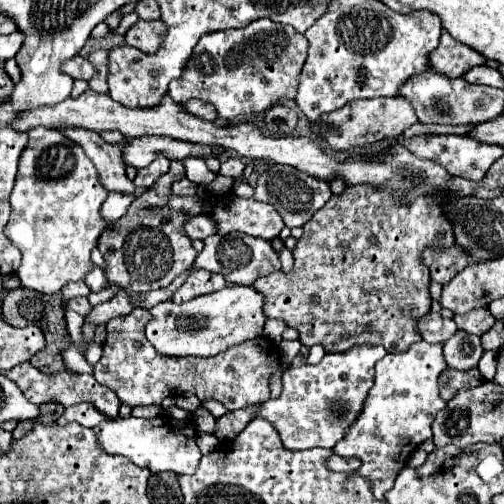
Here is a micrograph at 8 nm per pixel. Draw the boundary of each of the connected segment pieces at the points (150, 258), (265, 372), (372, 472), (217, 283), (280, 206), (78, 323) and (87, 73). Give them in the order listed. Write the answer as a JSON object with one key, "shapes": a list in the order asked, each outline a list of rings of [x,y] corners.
{"shapes":[[[[172,159],[170,161],[170,171],[166,175],[162,175],[148,193],[144,193],[142,197],[136,197],[128,209],[128,213],[124,217],[120,217],[114,225],[108,225],[100,239],[98,239],[98,249],[104,253],[104,261],[106,261],[106,279],[114,285],[118,285],[120,289],[130,289],[130,293],[148,293],[152,289],[164,289],[168,287],[178,275],[182,275],[184,271],[188,271],[192,267],[192,263],[198,257],[198,251],[192,247],[192,241],[184,235],[182,225],[186,219],[186,213],[182,211],[170,211],[166,209],[166,201],[170,201],[172,193],[170,193],[170,185],[174,181],[180,181],[184,177],[184,165],[180,159]]],[[[136,307],[132,313],[114,317],[106,323],[106,343],[104,343],[104,355],[94,366],[94,377],[102,385],[112,389],[118,396],[118,399],[124,405],[136,407],[136,405],[160,405],[166,397],[180,395],[184,391],[192,391],[200,401],[204,399],[216,399],[220,401],[228,411],[258,405],[270,399],[270,389],[268,389],[268,379],[272,371],[276,371],[278,361],[280,361],[280,349],[268,341],[266,337],[256,337],[250,341],[244,341],[240,345],[228,347],[224,353],[218,353],[214,357],[162,357],[156,355],[154,347],[148,343],[144,335],[144,325],[146,325],[146,315],[148,311],[142,307]]],[[[418,341],[406,353],[388,353],[380,363],[376,363],[374,387],[368,391],[360,415],[348,427],[344,439],[334,445],[338,455],[360,459],[362,465],[358,471],[352,471],[352,475],[358,473],[368,479],[378,501],[386,501],[384,493],[392,489],[410,455],[424,441],[432,439],[430,425],[436,413],[446,407],[438,389],[438,375],[444,369],[446,363],[442,357],[442,345]]],[[[192,271],[192,275],[188,277],[188,281],[174,291],[172,301],[174,303],[182,303],[182,301],[190,301],[192,297],[198,295],[206,295],[206,293],[214,293],[218,289],[224,289],[226,281],[222,275],[216,273],[208,273],[208,271]]],[[[272,165],[266,171],[262,171],[258,175],[256,189],[254,189],[254,199],[274,205],[284,225],[290,229],[302,227],[304,223],[308,223],[308,219],[312,219],[312,215],[320,207],[324,207],[324,203],[330,197],[332,197],[332,191],[328,183],[320,183],[320,179],[312,179],[310,175],[304,175],[302,171],[296,171],[294,167],[288,167],[288,165]]],[[[66,309],[68,333],[70,333],[70,337],[72,337],[74,341],[78,341],[78,339],[80,339],[80,335],[82,335],[82,321],[84,321],[84,317],[82,317],[82,315],[78,315],[78,313],[76,313],[76,311],[72,311],[72,309]]],[[[78,55],[78,59],[68,59],[68,63],[64,63],[62,67],[64,73],[68,73],[72,79],[84,79],[84,81],[90,81],[92,77],[96,77],[96,67]]]]}

